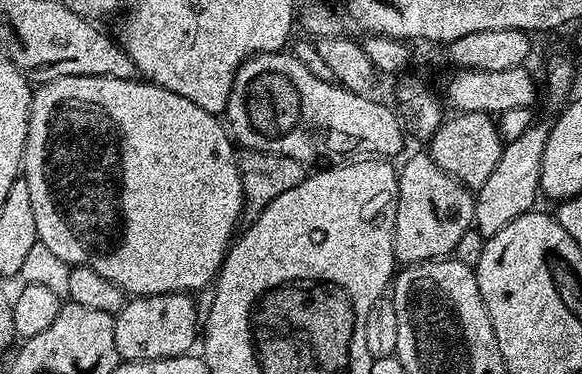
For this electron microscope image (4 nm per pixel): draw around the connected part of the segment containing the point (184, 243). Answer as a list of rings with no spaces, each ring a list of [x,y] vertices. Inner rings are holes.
[[[80,75],[59,77],[50,83],[40,84],[34,90],[29,110],[23,177],[31,193],[31,209],[35,209],[35,229],[39,242],[47,245],[47,249],[51,249],[51,253],[55,253],[59,261],[63,261],[66,265],[95,269],[95,273],[107,277],[107,281],[111,281],[133,297],[162,295],[176,291],[196,293],[212,284],[234,242],[235,232],[238,230],[237,222],[242,222],[243,219],[245,194],[241,184],[239,151],[226,124],[218,116],[207,113],[207,109],[199,109],[195,101],[187,101],[187,97],[171,93],[171,89],[163,89],[140,78],[116,79],[110,75]]]

